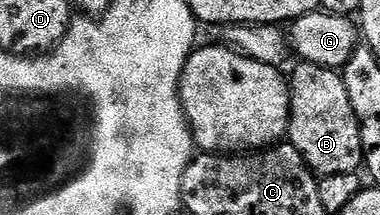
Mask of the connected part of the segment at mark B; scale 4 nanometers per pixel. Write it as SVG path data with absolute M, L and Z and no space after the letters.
M299 61L296 64L295 72L289 75L291 123L287 127L287 139L291 146L301 153L316 176L358 172L363 167L363 146L359 122L353 113L342 74L312 63Z

